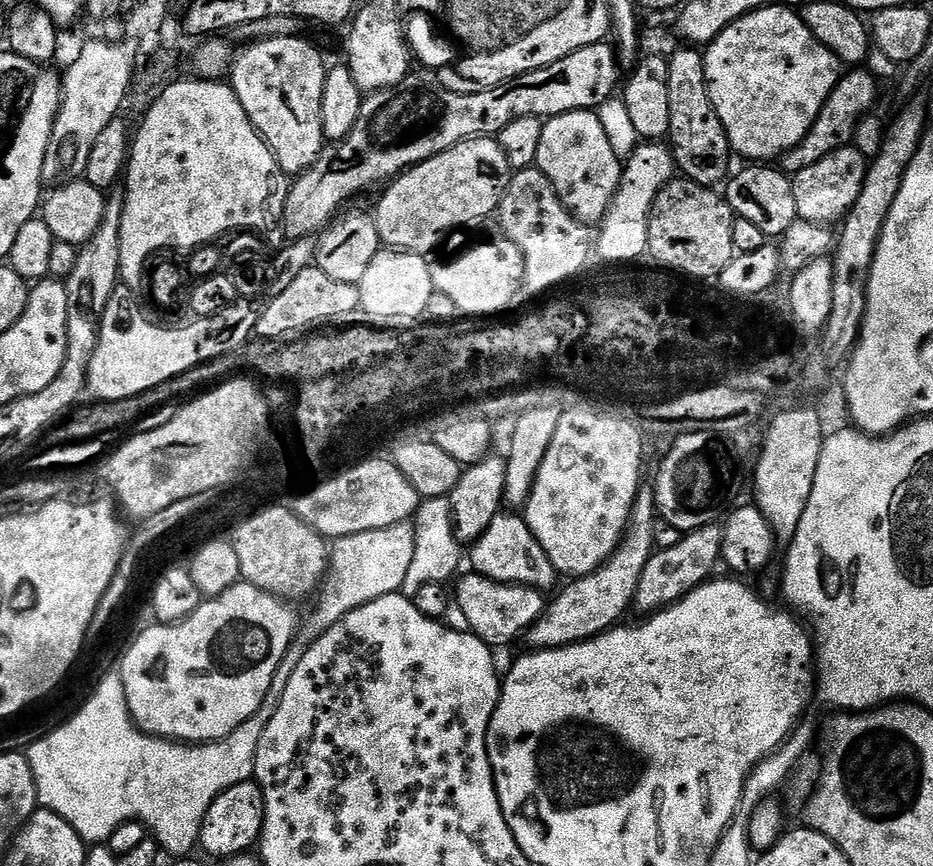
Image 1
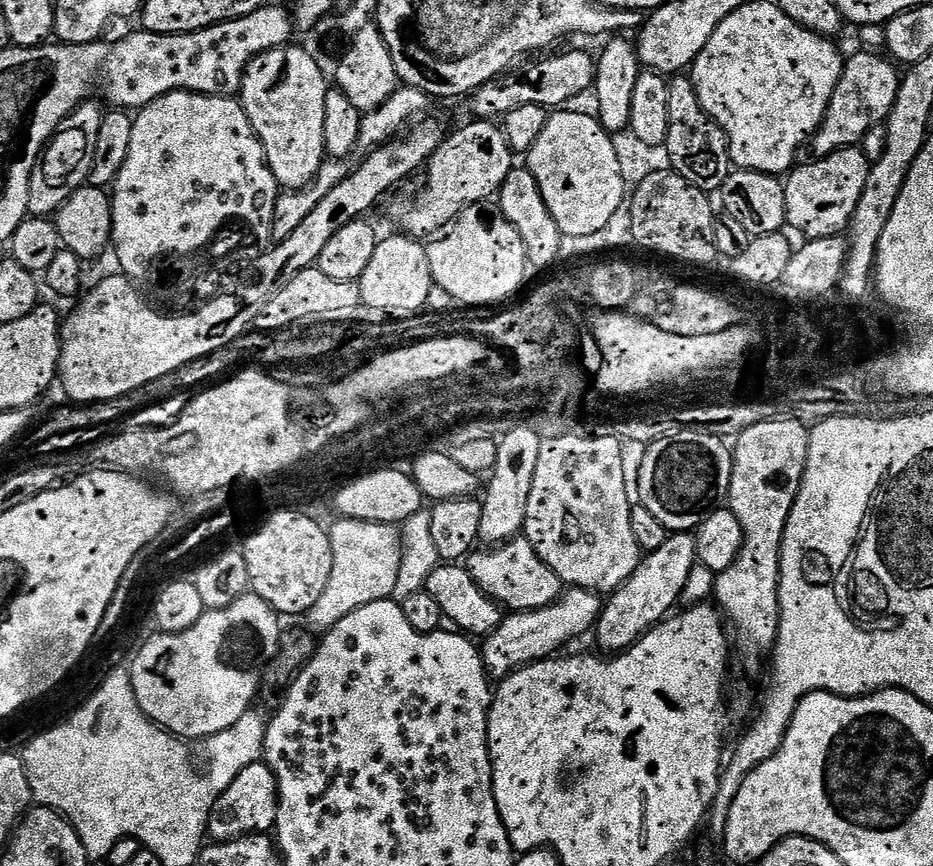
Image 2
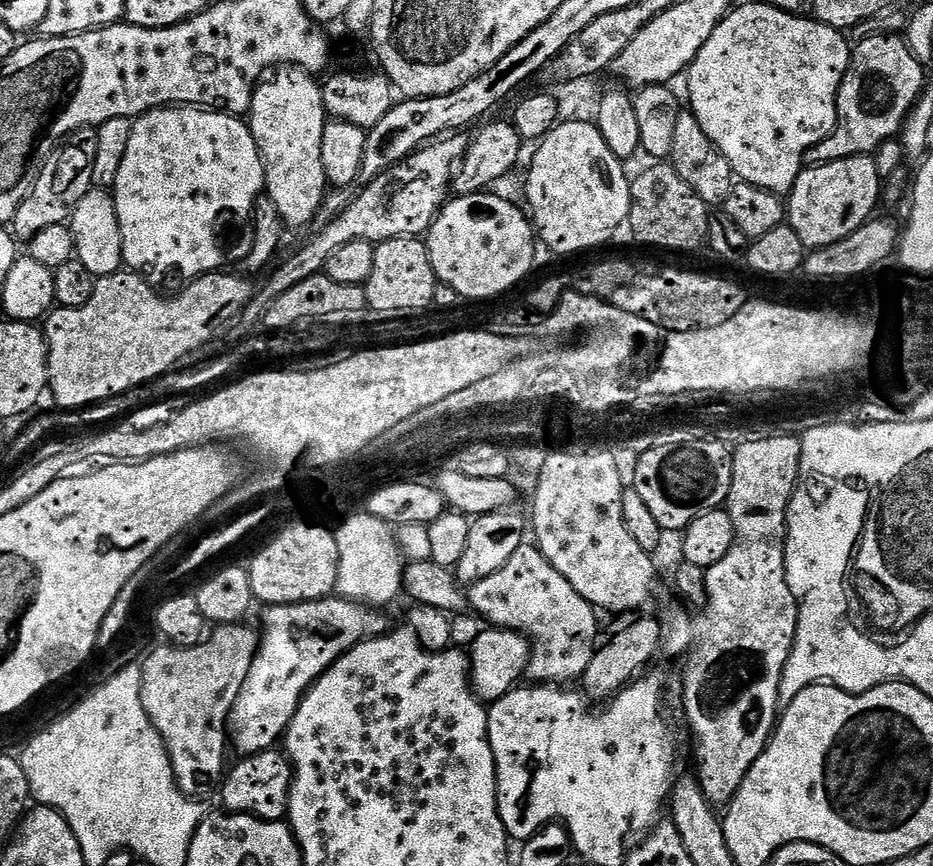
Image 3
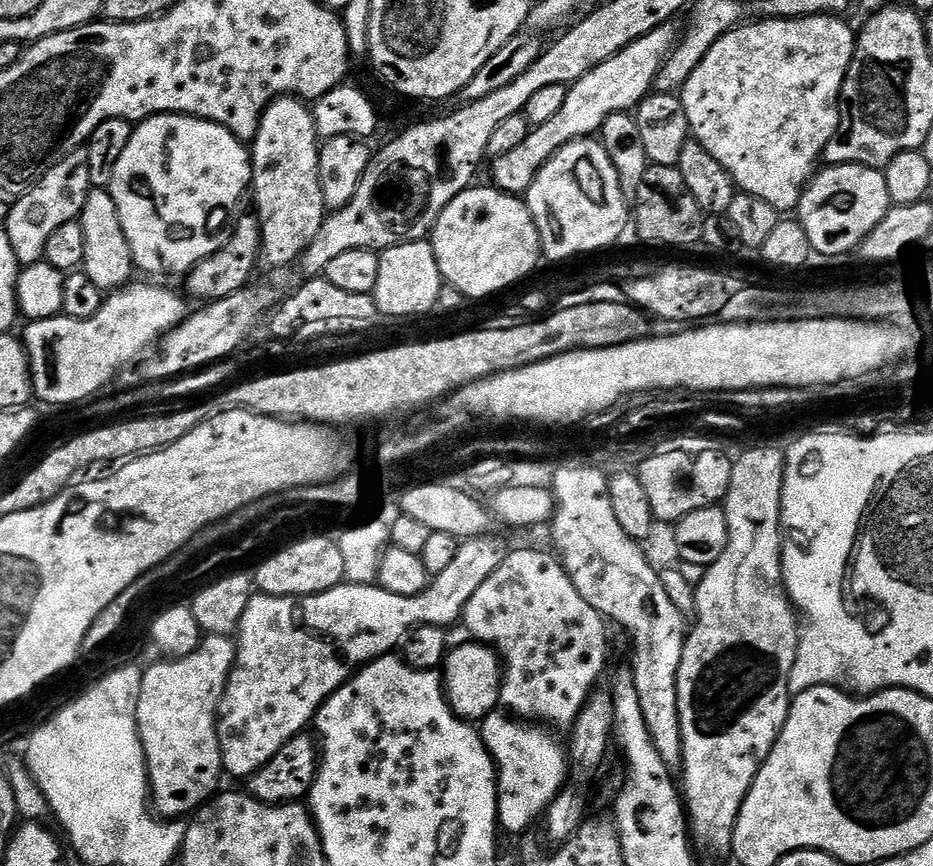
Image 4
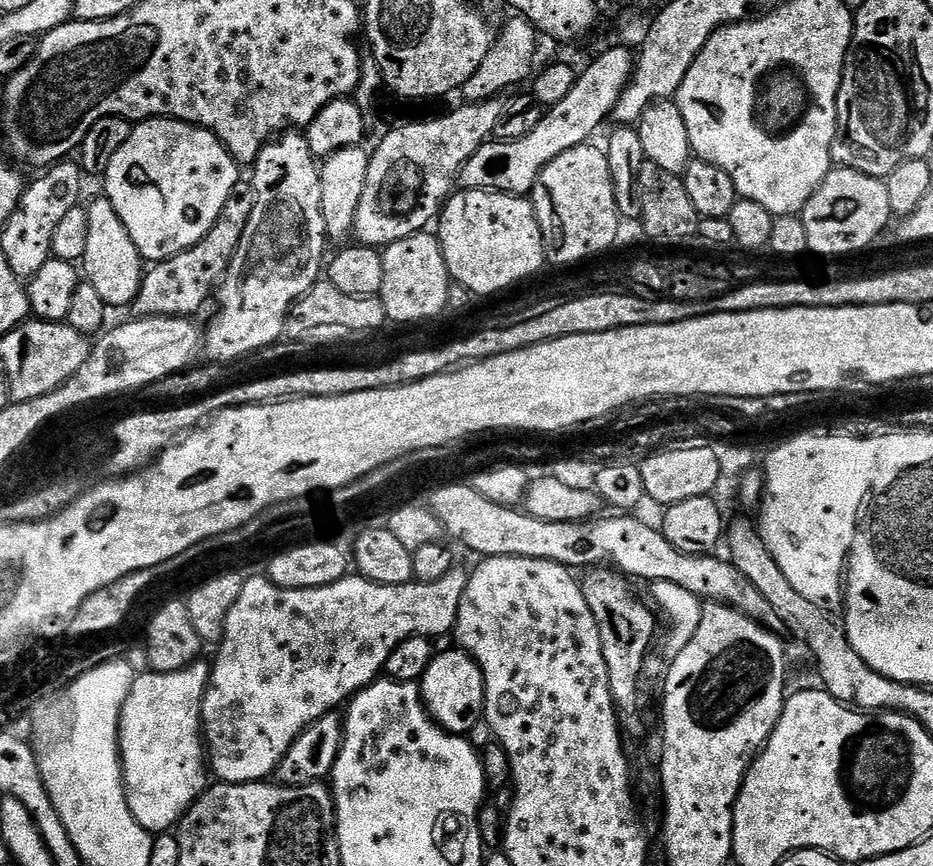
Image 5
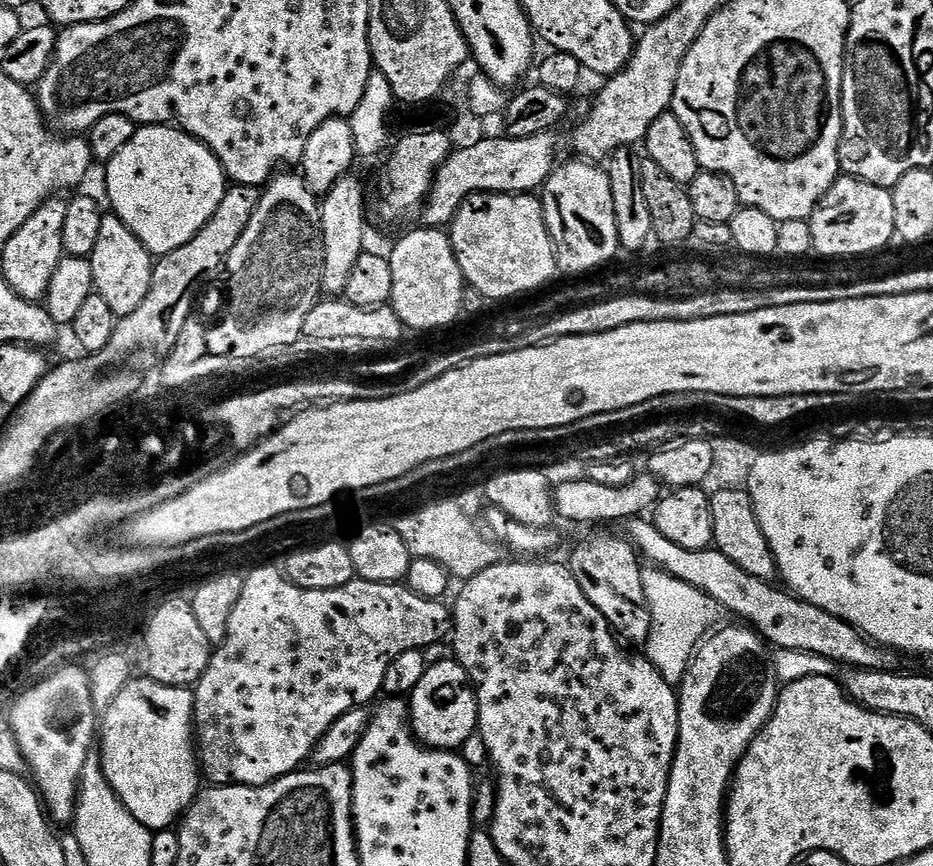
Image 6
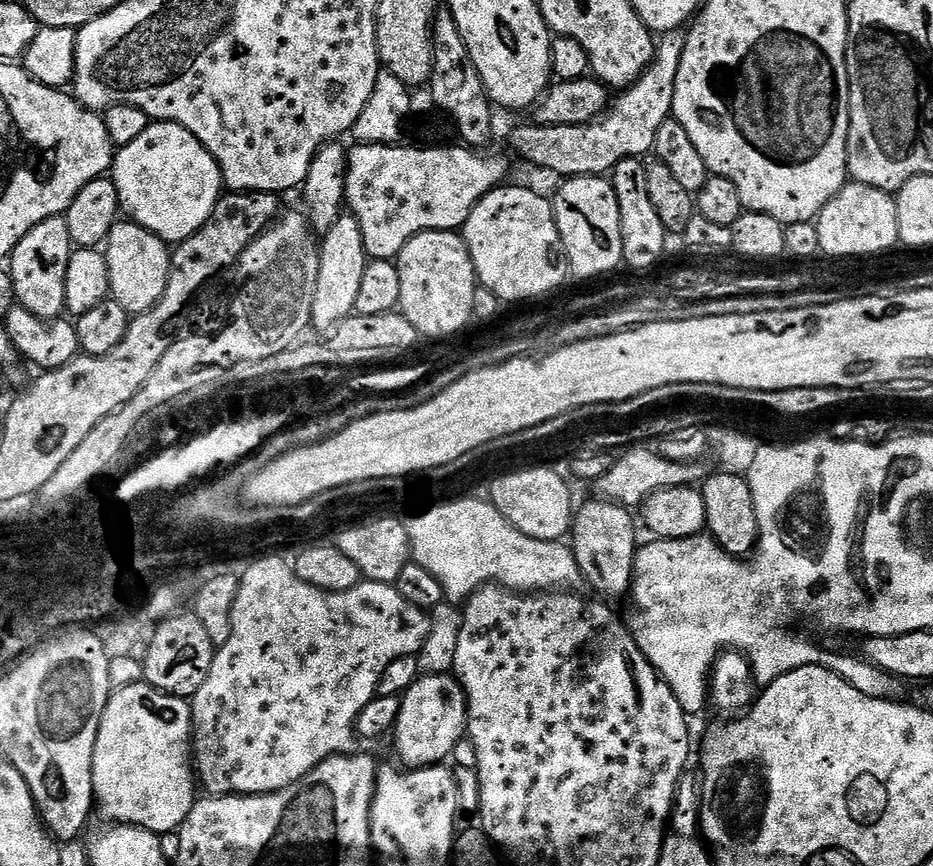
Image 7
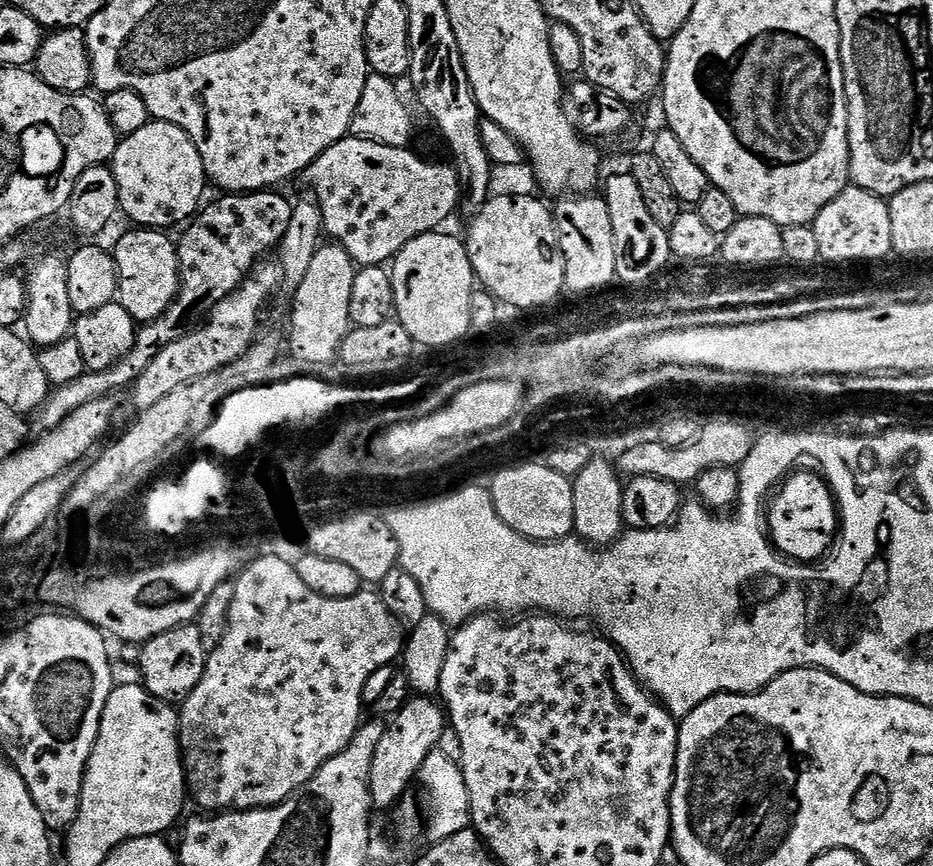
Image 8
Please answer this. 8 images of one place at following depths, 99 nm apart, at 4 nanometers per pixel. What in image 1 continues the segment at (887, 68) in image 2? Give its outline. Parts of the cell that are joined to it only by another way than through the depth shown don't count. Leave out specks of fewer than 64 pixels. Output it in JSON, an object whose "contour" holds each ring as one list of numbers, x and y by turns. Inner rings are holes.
{"contour":[[848,70,841,75,840,81,834,86,830,98,826,98,806,138,802,138,797,148,784,153,782,168,785,173,795,174,806,170,806,166,814,166,818,158,826,158,826,154,851,145,856,124,863,116,869,115,875,109,872,107,876,104,876,80,870,73,860,71,864,70]]}

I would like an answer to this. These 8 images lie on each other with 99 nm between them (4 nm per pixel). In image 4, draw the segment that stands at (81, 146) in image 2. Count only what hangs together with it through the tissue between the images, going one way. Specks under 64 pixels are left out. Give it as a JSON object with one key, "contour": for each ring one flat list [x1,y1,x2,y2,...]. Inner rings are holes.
{"contour":[[77,150,62,157,17,199,20,201,16,205,13,203,9,207,8,219,3,221,2,228,7,232,10,246,14,246,14,258,18,258,21,266,43,261,46,242,53,236,54,230,58,230,58,226,79,217,91,188,87,151]]}

